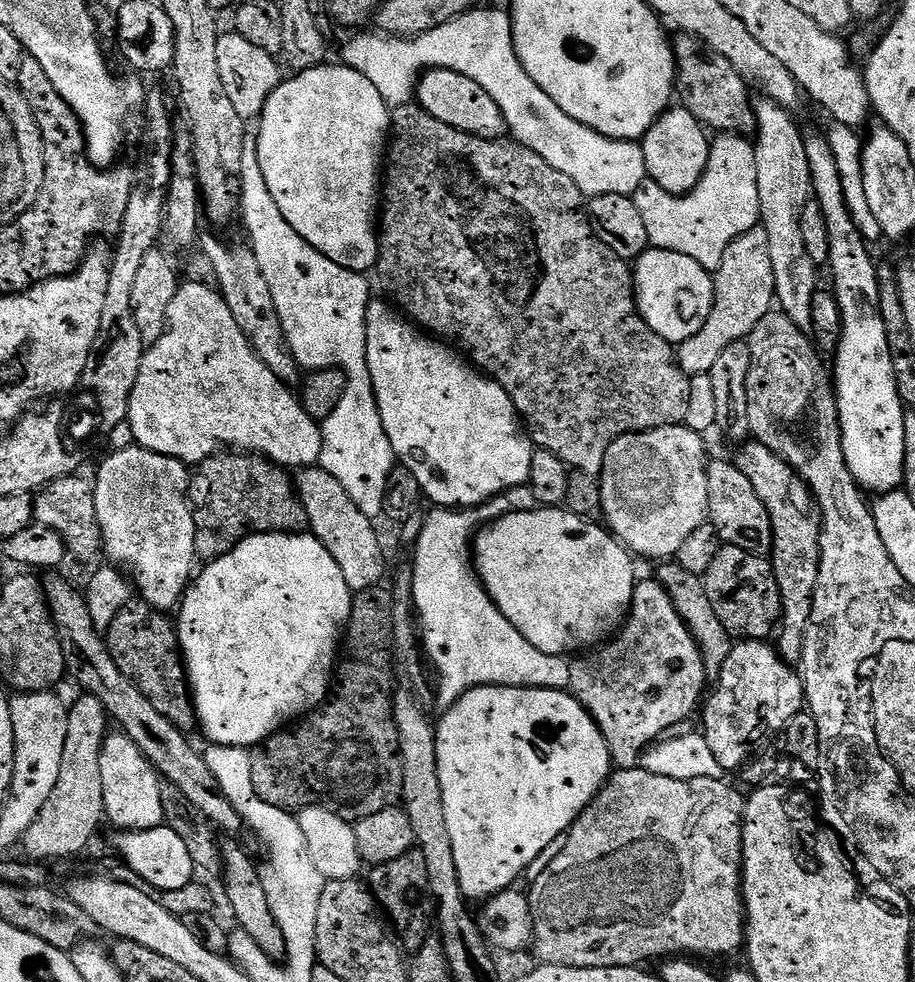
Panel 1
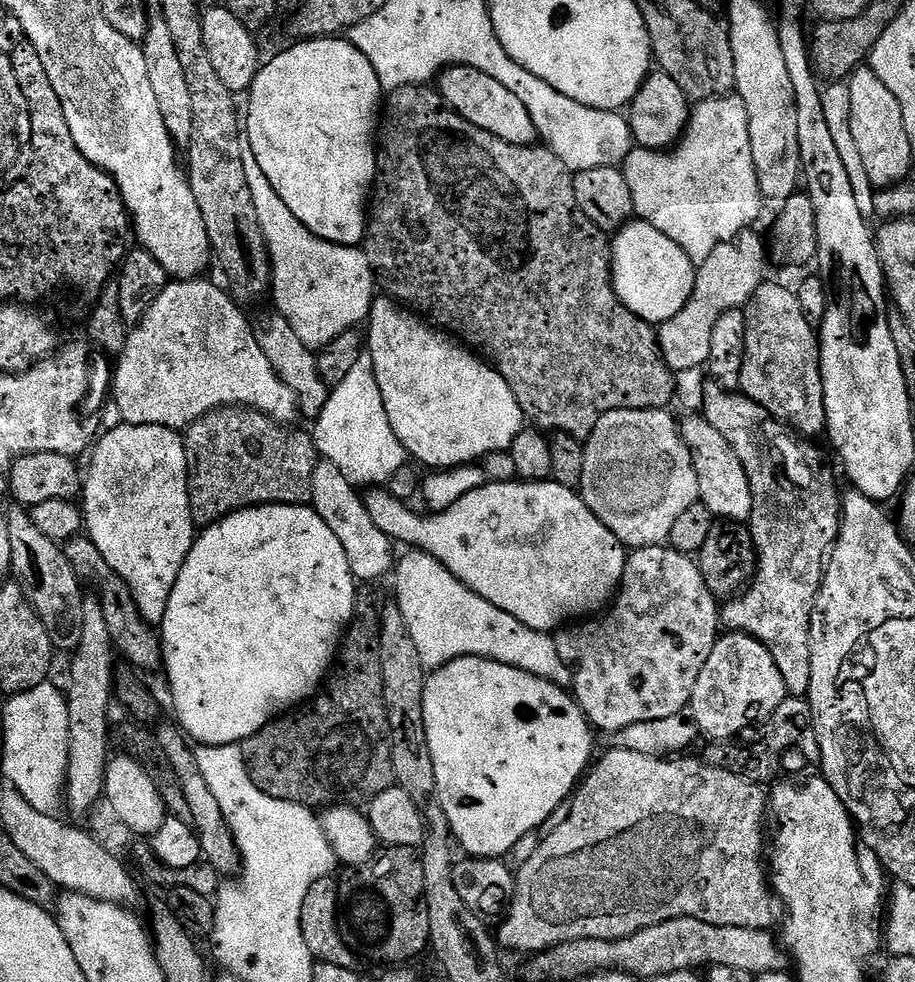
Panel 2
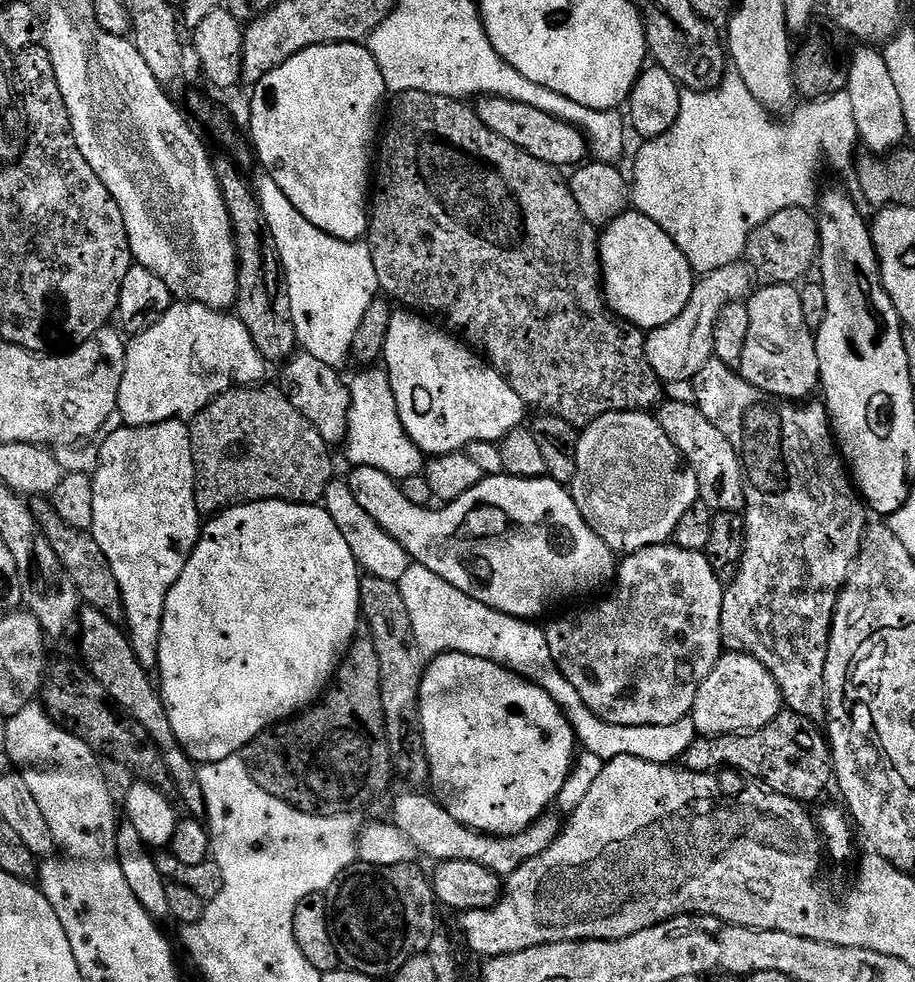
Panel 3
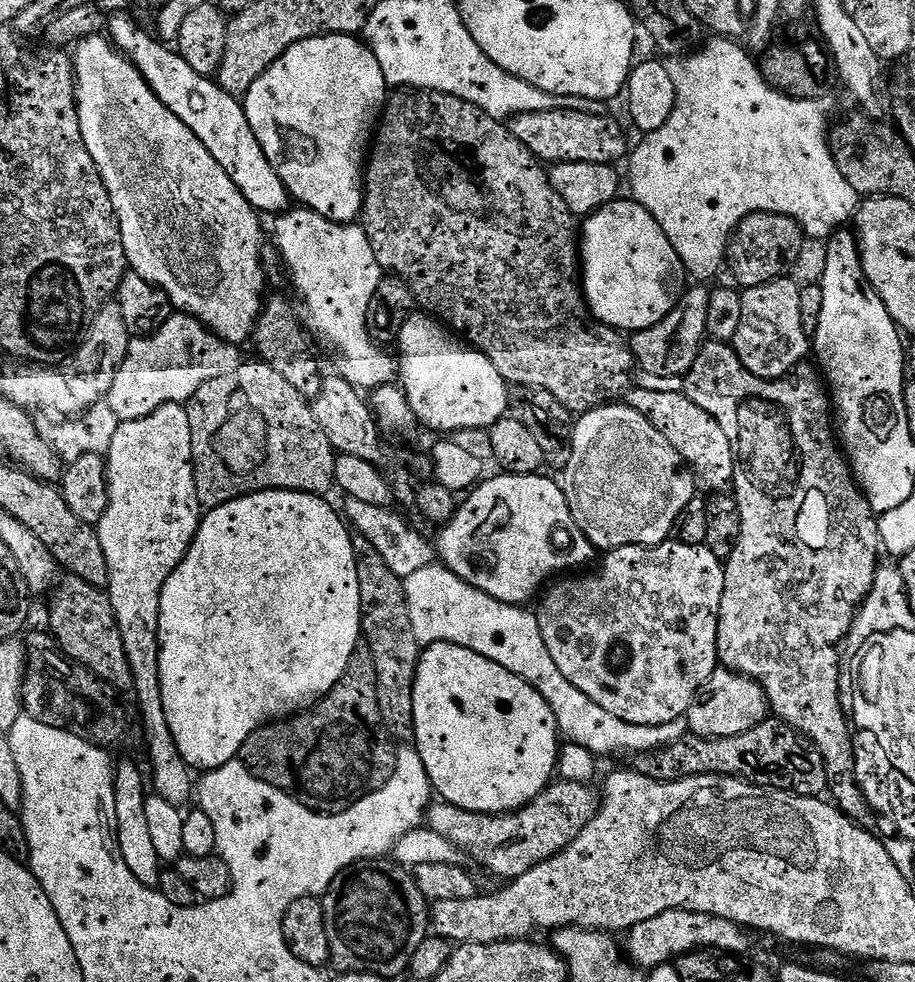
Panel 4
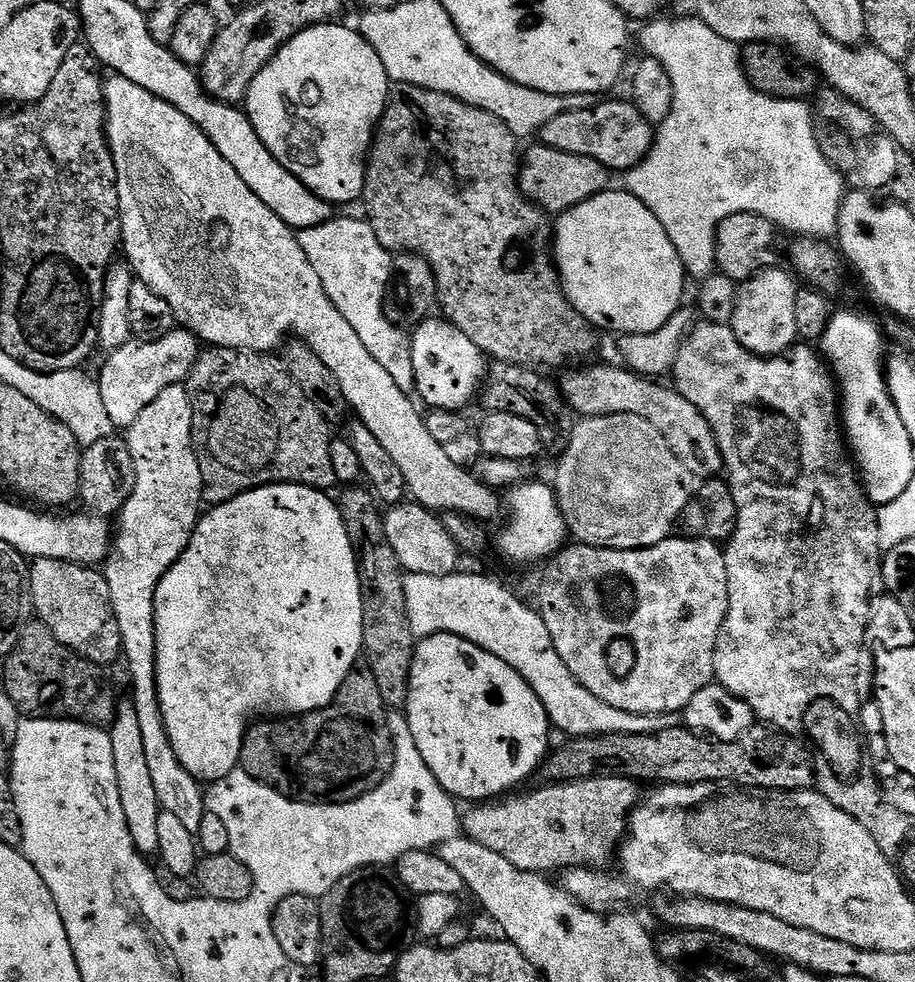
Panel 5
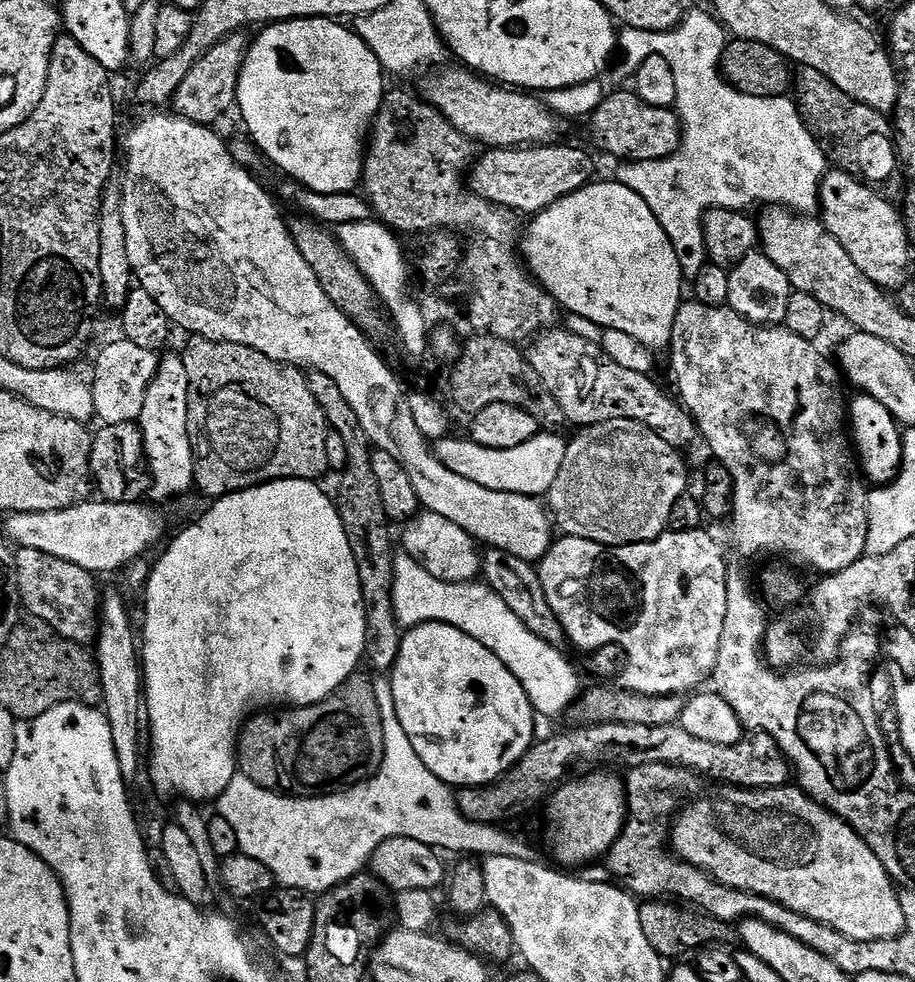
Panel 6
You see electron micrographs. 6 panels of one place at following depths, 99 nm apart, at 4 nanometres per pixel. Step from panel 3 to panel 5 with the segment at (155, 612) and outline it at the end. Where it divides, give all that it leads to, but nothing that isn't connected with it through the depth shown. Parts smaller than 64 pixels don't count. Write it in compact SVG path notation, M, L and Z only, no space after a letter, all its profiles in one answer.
M178 383L162 390L162 394L158 394L158 398L154 398L142 414L138 414L131 428L127 429L126 439L136 481L129 500L118 513L120 528L118 524L102 571L110 586L110 598L118 618L122 660L128 663L128 674L132 678L130 703L138 713L146 763L154 781L154 794L158 794L163 811L176 815L186 825L186 830L196 833L204 826L206 792L201 781L195 780L186 766L178 762L178 754L174 754L174 746L162 718L156 677L154 618L158 582L162 582L170 566L174 566L186 550L196 522L202 515L200 499L203 501L206 496L192 439L192 399L188 397L187 387Z

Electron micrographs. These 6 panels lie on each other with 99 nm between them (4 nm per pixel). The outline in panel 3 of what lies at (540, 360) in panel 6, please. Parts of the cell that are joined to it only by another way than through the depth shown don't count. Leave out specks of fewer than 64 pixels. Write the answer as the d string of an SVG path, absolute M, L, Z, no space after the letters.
M667 400L659 405L655 413L656 421L662 426L662 430L666 430L666 438L674 442L674 446L698 478L702 503L712 509L713 513L743 513L744 467L740 465L738 454L734 446L730 446L726 434L722 434L722 430L718 430L718 426L714 426L710 418L706 418L706 414L702 414L702 410L697 408L695 403Z

